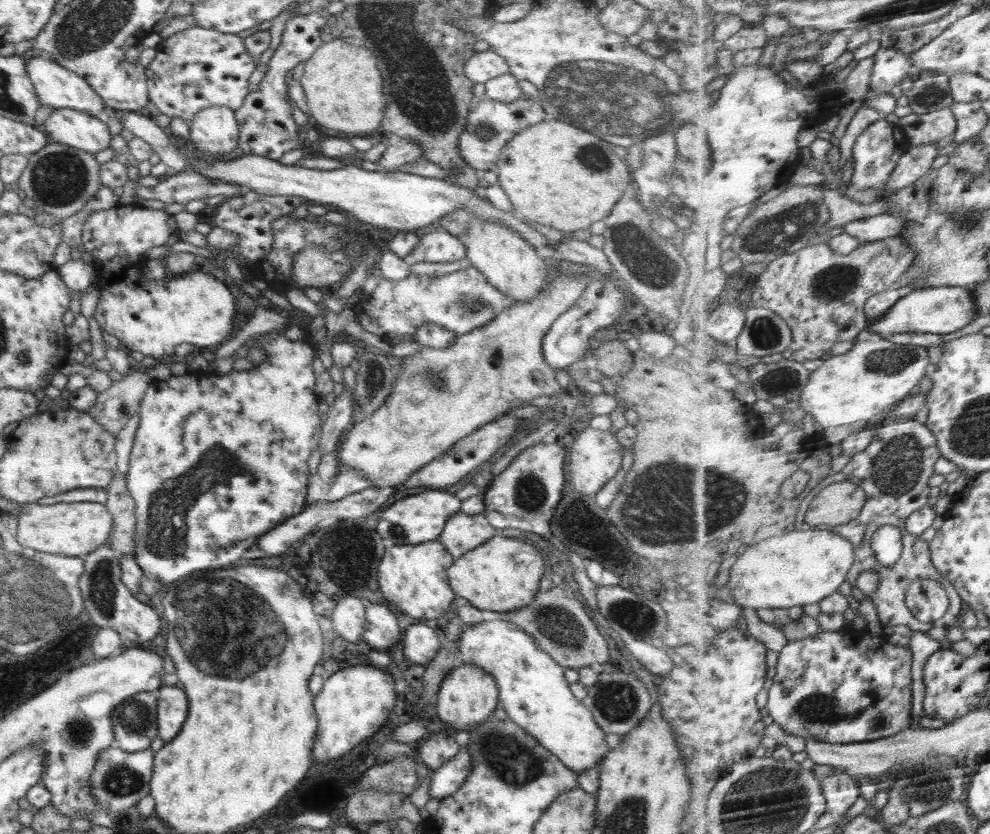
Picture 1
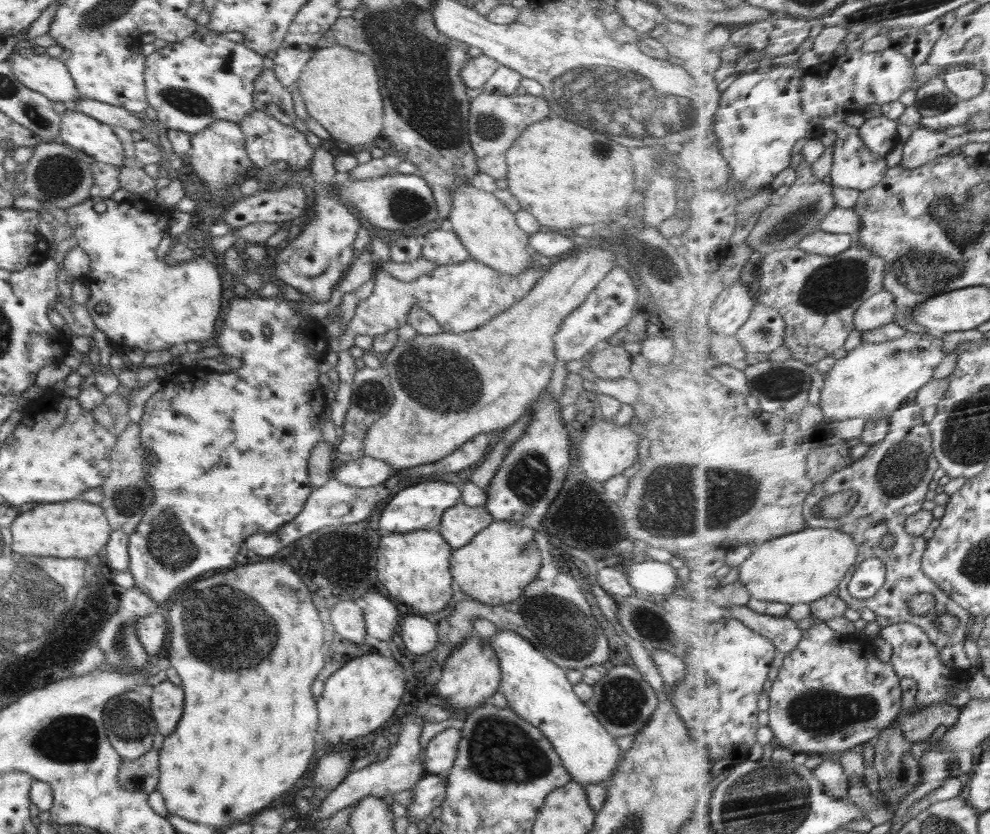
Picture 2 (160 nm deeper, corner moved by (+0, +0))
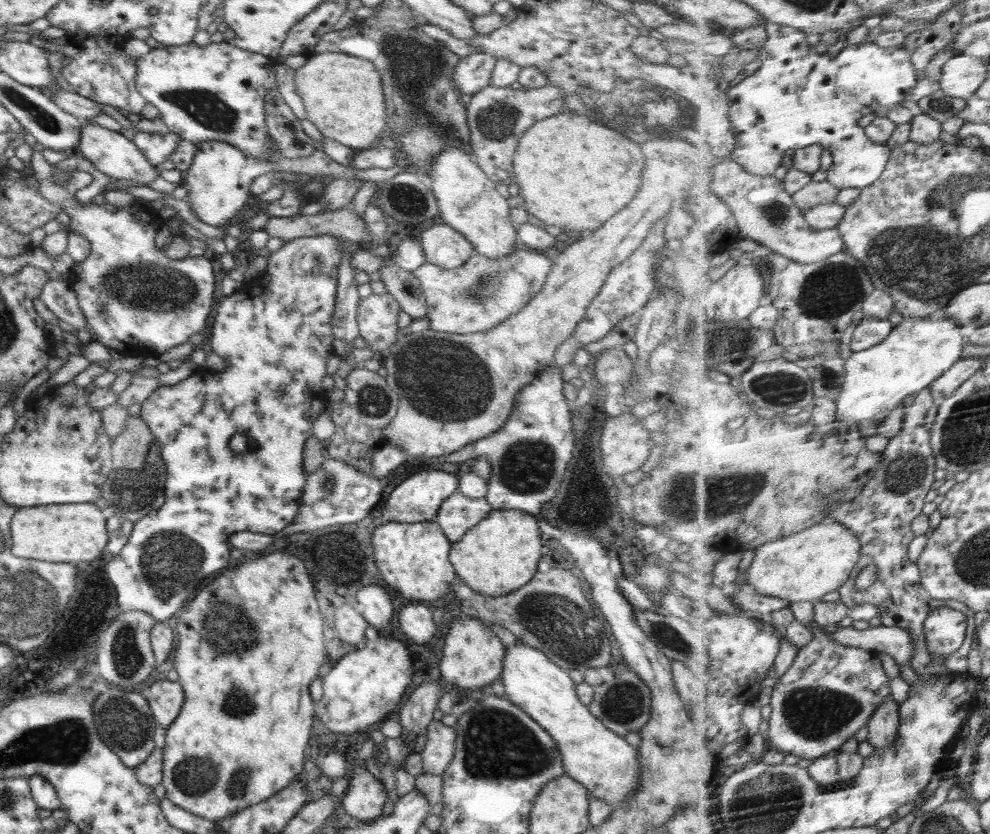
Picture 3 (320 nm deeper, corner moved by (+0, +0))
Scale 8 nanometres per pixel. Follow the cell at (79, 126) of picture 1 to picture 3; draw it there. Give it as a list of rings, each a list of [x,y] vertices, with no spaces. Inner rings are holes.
[[[89,121],[82,125],[76,152],[91,160],[91,163],[104,174],[120,181],[136,181],[138,185],[148,186],[160,174],[160,167],[157,168],[147,160],[132,138],[128,139],[120,131],[113,131]]]

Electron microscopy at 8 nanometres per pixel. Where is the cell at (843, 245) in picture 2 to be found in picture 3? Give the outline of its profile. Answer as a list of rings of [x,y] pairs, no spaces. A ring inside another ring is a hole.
[[[727,158],[715,167],[714,184],[710,185],[710,190],[734,211],[742,236],[753,238],[792,260],[802,264],[822,262],[847,248],[838,227],[817,230],[807,221],[793,195],[786,190],[784,181],[775,174],[765,177],[749,173],[745,166]]]

